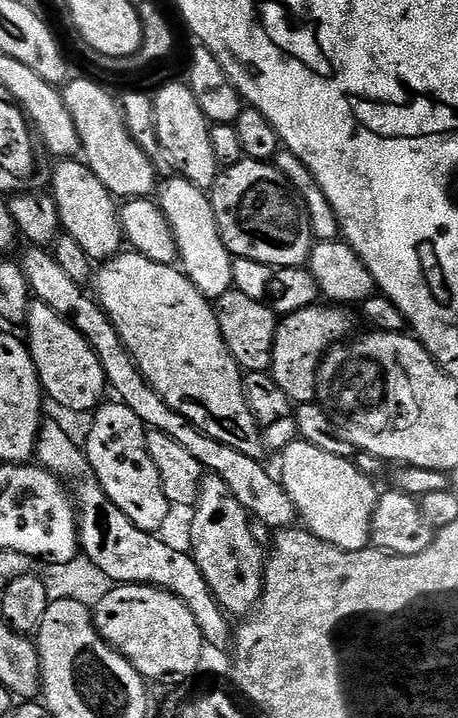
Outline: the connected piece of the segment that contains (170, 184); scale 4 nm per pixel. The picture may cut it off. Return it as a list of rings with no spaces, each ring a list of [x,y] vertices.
[[[175,179],[168,180],[165,184],[163,181],[162,187],[159,189],[160,210],[172,228],[184,275],[190,277],[194,286],[198,286],[198,290],[203,292],[209,300],[219,301],[220,297],[229,295],[233,291],[234,257],[220,236],[220,227],[212,209],[209,193],[203,188],[194,186],[186,179]]]

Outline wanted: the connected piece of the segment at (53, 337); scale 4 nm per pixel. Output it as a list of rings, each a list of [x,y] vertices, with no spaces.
[[[36,302],[27,309],[28,336],[26,343],[40,375],[40,387],[47,399],[72,412],[88,412],[100,407],[105,399],[106,377],[103,364],[90,342],[75,325],[56,313],[50,306]]]

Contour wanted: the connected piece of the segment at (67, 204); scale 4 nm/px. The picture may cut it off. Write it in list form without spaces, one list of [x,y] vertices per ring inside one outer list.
[[[64,158],[52,172],[52,189],[50,195],[58,206],[60,215],[60,227],[67,235],[74,238],[74,242],[84,251],[85,256],[92,262],[107,262],[121,255],[122,249],[126,244],[124,227],[120,221],[120,208],[118,207],[117,197],[98,182],[96,175],[88,169],[88,165],[76,158]]]

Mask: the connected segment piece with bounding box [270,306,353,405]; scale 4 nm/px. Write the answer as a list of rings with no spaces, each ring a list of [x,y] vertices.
[[[320,306],[304,308],[300,312],[293,312],[291,316],[283,317],[282,327],[278,332],[278,339],[274,349],[274,359],[270,375],[276,385],[286,393],[297,405],[310,404],[318,396],[318,373],[322,368],[322,361],[329,351],[328,343],[339,336],[353,335],[351,311],[340,306],[329,307],[328,316]]]

